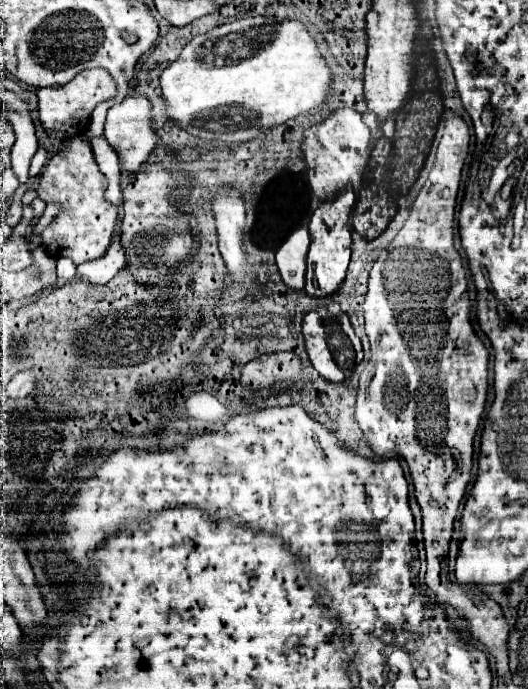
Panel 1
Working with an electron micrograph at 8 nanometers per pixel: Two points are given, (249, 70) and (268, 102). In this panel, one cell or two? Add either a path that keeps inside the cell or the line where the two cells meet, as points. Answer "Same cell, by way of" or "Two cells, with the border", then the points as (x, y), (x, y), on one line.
Same cell, by way of (259, 86)

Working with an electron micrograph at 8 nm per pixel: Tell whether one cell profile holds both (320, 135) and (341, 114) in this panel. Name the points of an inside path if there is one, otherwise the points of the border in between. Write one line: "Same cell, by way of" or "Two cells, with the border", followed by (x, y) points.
Same cell, by way of (331, 124)

